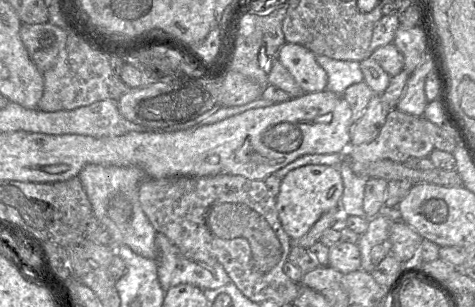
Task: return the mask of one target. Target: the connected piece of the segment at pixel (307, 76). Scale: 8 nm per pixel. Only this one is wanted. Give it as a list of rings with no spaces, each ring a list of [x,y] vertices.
[[[286,42],[276,58],[304,93],[314,93],[326,90],[327,84],[327,74],[317,64],[315,56],[304,46]]]

